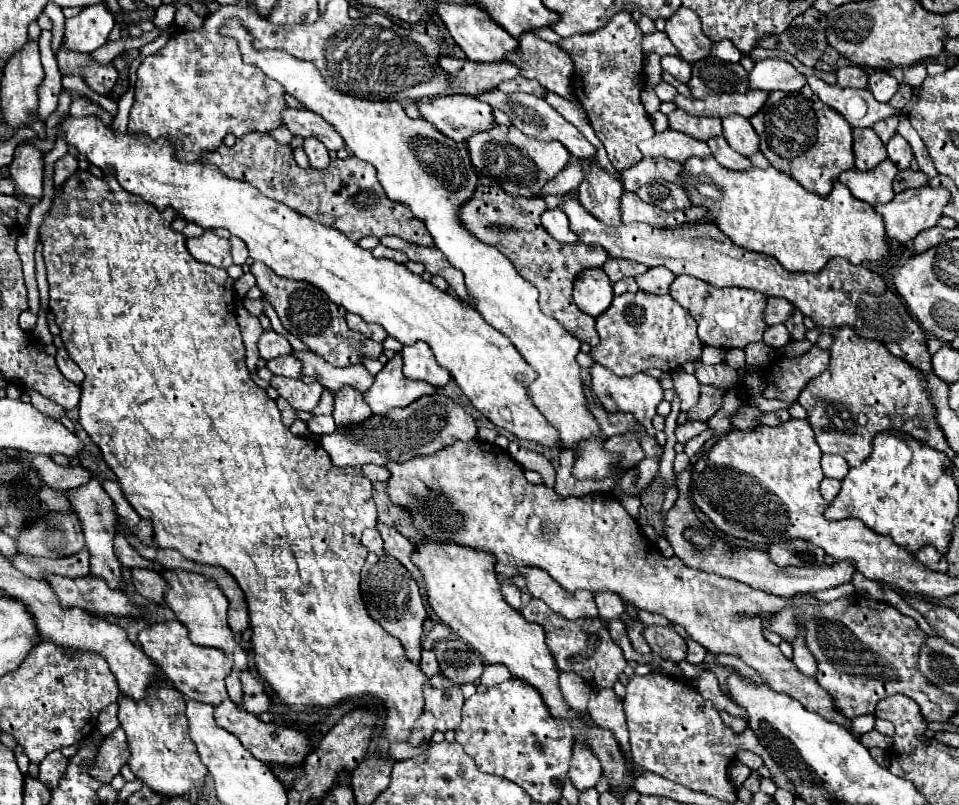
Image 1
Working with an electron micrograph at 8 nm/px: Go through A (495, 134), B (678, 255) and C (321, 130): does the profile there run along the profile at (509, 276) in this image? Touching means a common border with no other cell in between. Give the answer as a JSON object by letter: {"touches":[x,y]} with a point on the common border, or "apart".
{"A":{"touches":[469,157]},"B":"apart","C":{"touches":[330,123]}}

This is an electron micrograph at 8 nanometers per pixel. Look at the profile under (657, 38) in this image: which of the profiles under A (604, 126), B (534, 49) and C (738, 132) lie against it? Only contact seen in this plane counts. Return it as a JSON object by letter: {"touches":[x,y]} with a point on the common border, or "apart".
{"A":{"touches":[641,47]},"B":"apart","C":"apart"}

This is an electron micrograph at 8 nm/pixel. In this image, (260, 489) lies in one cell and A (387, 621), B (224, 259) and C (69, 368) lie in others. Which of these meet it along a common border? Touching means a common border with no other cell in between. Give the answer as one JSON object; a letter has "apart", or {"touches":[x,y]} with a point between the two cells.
{"A":{"touches":[377,619]},"B":{"touches":[200,260]},"C":{"touches":[75,362]}}

